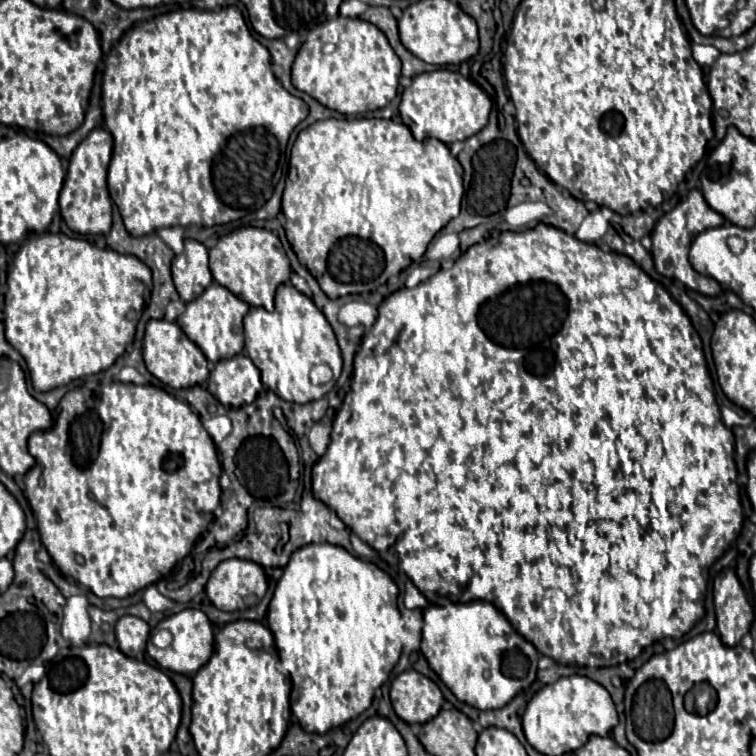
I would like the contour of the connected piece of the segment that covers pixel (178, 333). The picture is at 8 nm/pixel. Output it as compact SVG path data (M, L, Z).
M149 320L145 338L143 338L143 358L145 358L147 370L171 388L189 388L189 386L205 382L209 376L209 366L207 366L205 354L201 352L201 348L195 342L191 342L183 334L183 330L175 322Z

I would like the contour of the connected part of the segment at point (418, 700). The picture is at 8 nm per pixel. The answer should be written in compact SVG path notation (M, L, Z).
M405 670L391 684L391 702L397 716L407 724L425 724L441 710L443 694L427 676Z

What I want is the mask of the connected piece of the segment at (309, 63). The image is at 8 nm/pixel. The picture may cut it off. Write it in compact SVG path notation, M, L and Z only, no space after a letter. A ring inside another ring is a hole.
M345 16L313 28L299 48L291 70L297 90L341 114L361 114L387 106L397 94L399 76L401 60L385 34L371 22ZM325 46L331 46L331 50L325 52Z

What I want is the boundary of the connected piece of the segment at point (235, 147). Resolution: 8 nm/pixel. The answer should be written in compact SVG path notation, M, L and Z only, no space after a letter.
M227 6L221 10L183 8L183 10L155 16L151 20L145 20L129 28L129 32L125 32L125 36L121 36L121 40L109 52L105 60L105 70L103 70L103 116L105 116L107 130L111 132L115 140L107 182L109 182L111 200L117 204L123 216L125 228L129 228L133 236L145 236L167 226L189 226L189 224L215 226L215 224L239 220L247 216L249 212L261 208L271 198L273 174L277 170L281 152L287 146L289 134L301 120L307 118L307 114L309 114L307 104L301 98L291 96L275 78L271 70L269 50L251 36L245 24L245 18L237 6Z

